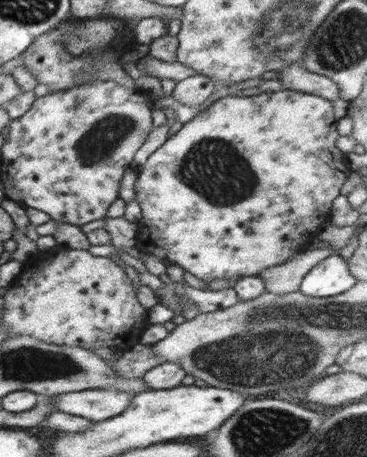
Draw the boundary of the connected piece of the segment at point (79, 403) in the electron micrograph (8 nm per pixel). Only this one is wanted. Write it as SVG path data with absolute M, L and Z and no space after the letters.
M86 389L85 391L52 395L50 399L54 401L58 411L100 422L111 420L112 417L119 415L128 407L134 395L132 391Z

